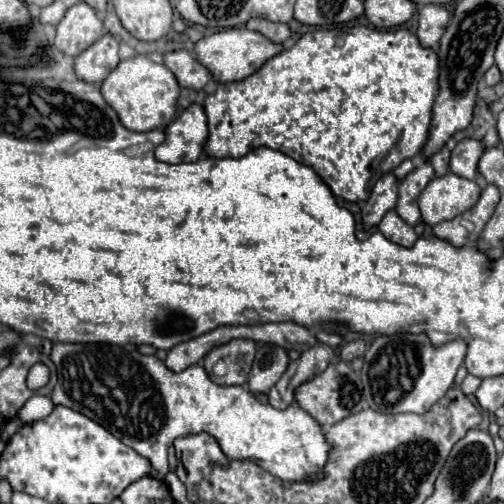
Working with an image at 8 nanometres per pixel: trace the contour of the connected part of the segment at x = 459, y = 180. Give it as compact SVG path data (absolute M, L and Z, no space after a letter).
M446 173L434 177L422 191L418 205L426 225L434 227L436 223L454 219L464 211L472 209L478 203L480 187L464 177Z

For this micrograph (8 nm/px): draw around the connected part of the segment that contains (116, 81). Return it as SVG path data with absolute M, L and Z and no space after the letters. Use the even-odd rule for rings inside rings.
M136 55L132 59L120 61L118 67L102 83L102 95L106 103L118 113L122 125L130 131L152 131L164 129L176 115L178 101L178 81L162 63L150 61L146 55Z

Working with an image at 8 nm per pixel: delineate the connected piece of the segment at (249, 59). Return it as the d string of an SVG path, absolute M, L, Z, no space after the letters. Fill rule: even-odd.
M234 27L234 29L210 33L208 37L202 37L200 41L196 41L194 45L196 59L210 71L212 79L218 83L232 83L252 75L252 71L258 71L272 55L280 53L282 49L284 49L282 45L268 41L264 35L250 31L246 27Z

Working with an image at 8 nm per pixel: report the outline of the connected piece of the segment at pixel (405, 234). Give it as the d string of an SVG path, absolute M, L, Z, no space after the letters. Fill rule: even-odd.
M388 211L380 225L378 225L380 233L386 237L386 239L392 239L394 243L400 243L404 247L412 247L412 243L416 241L416 233L414 233L414 227L408 225L404 219L398 217L396 211Z

